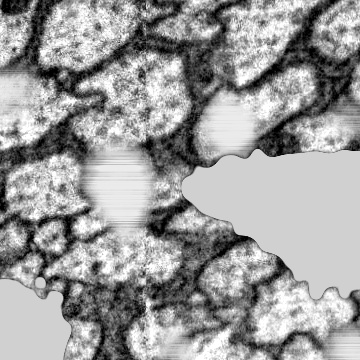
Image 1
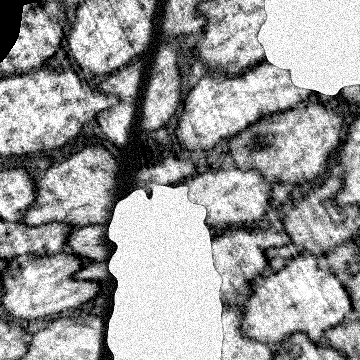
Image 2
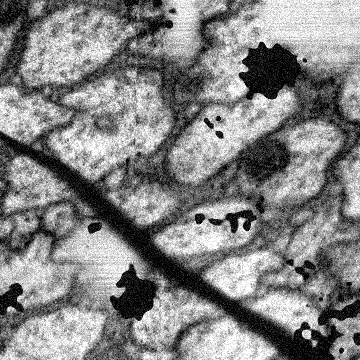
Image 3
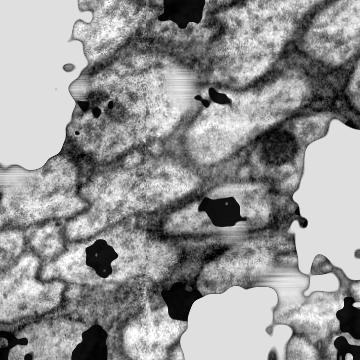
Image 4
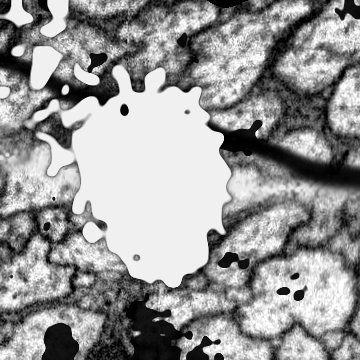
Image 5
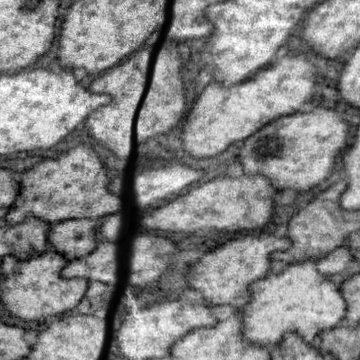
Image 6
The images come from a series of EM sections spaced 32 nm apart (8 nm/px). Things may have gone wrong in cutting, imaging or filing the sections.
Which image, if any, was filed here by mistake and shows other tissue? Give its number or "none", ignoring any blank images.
none

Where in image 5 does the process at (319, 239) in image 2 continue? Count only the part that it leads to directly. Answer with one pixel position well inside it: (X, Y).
(328, 214)

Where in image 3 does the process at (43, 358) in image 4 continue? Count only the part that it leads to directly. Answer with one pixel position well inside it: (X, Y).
(53, 344)

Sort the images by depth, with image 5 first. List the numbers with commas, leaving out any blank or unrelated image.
5, 3, 4, 1, 6, 2

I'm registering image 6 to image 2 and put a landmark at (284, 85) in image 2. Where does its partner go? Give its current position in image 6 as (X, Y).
(291, 88)

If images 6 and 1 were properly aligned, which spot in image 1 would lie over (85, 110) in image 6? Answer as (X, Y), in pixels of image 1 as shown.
(71, 109)

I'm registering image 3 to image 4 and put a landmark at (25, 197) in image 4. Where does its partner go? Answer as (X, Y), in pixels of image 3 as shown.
(39, 179)

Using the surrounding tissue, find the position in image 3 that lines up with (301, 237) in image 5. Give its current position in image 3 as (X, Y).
(270, 284)

